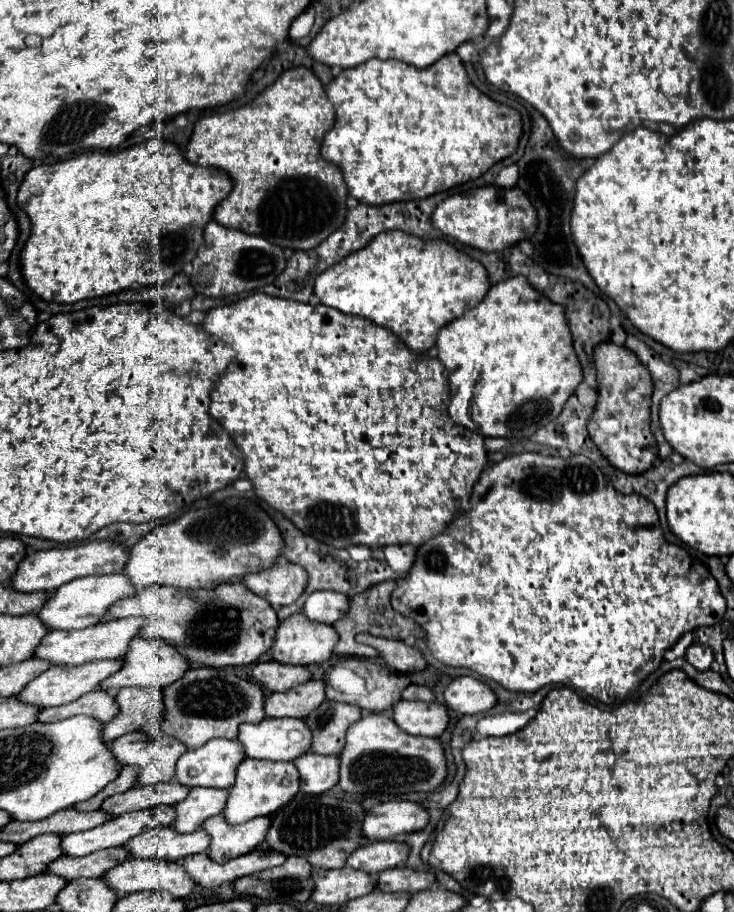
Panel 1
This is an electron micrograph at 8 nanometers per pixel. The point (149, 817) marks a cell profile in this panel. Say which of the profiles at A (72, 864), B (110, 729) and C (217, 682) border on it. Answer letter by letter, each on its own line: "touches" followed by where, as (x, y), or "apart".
A: touches (94, 852)
B: apart
C: apart

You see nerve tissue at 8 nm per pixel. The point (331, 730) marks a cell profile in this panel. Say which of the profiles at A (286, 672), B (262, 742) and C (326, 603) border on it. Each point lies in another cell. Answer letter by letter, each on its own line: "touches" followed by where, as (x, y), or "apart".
A: apart
B: touches (311, 734)
C: apart

